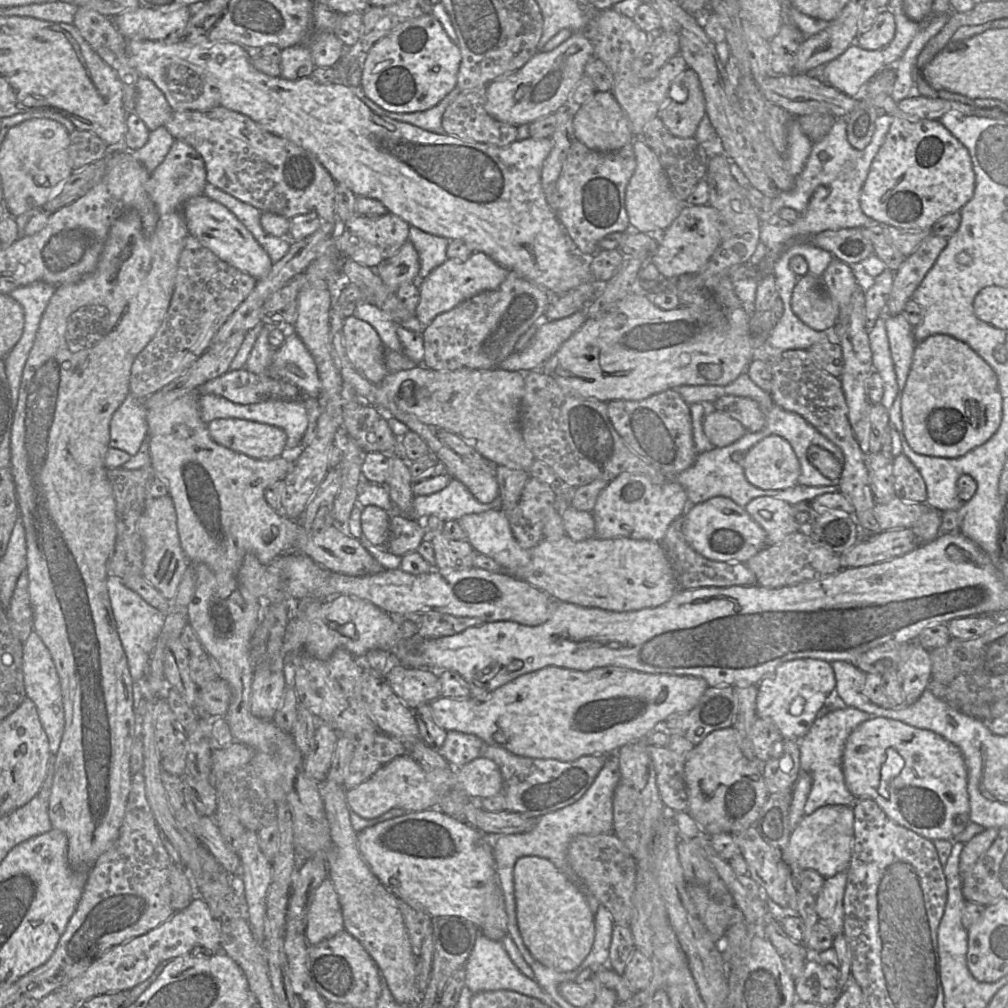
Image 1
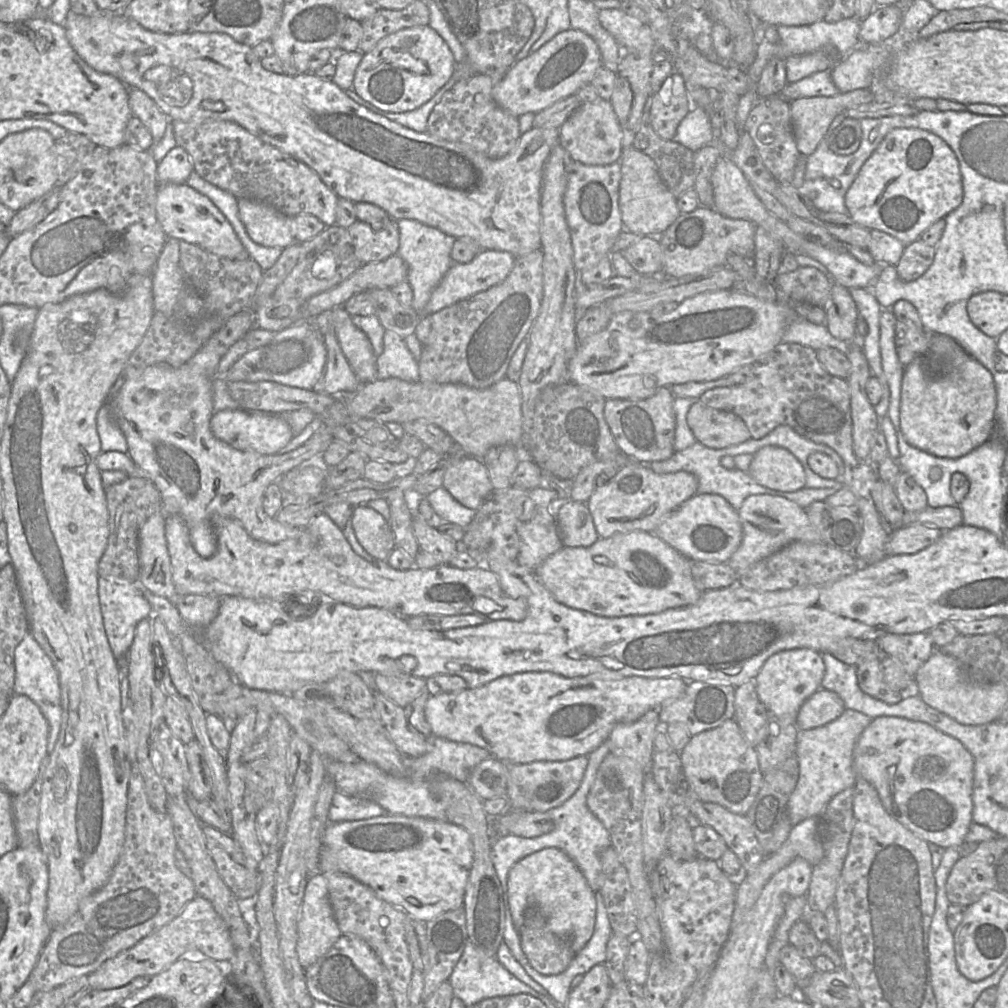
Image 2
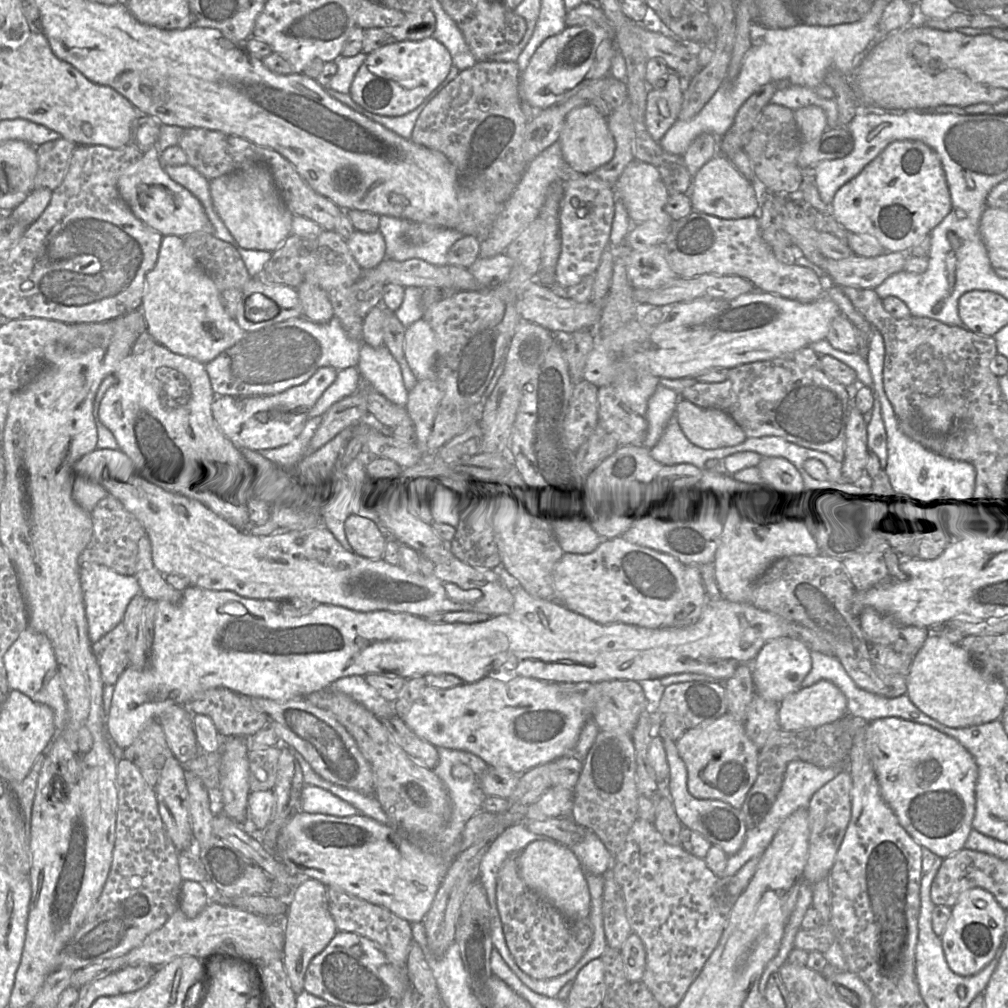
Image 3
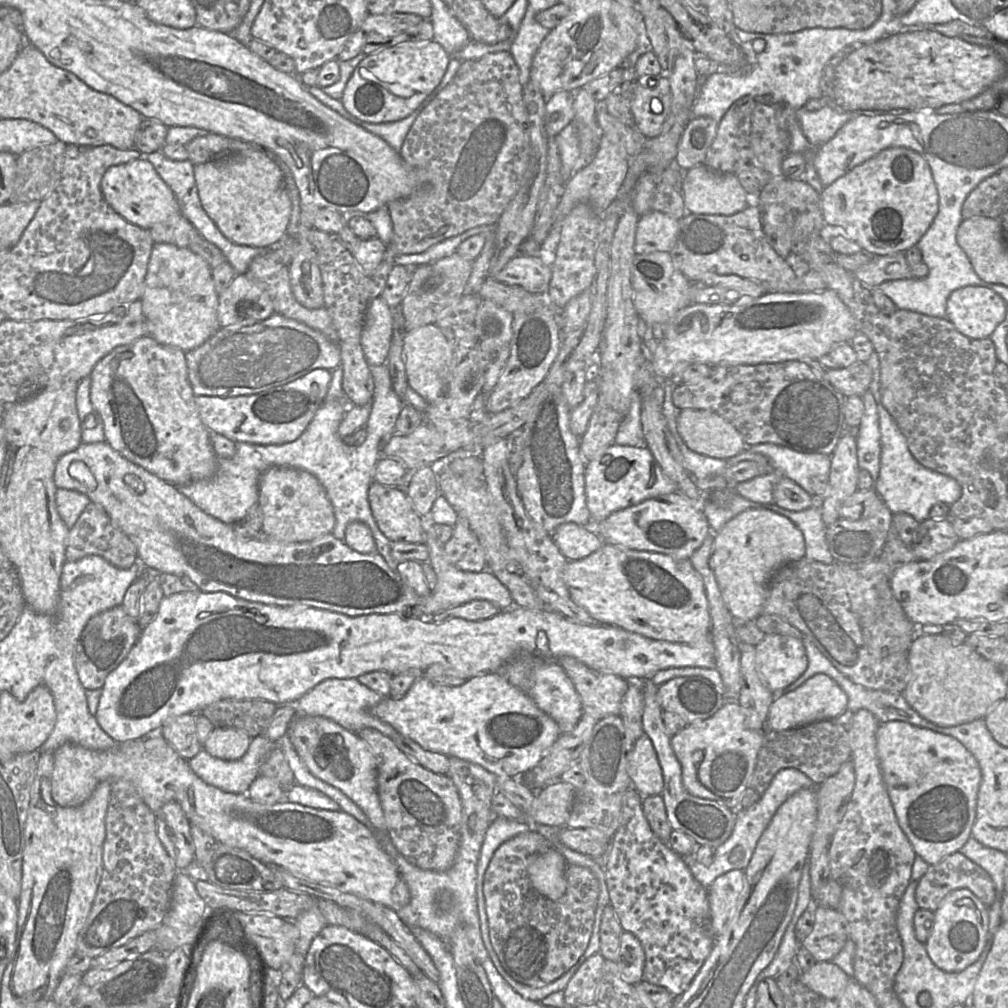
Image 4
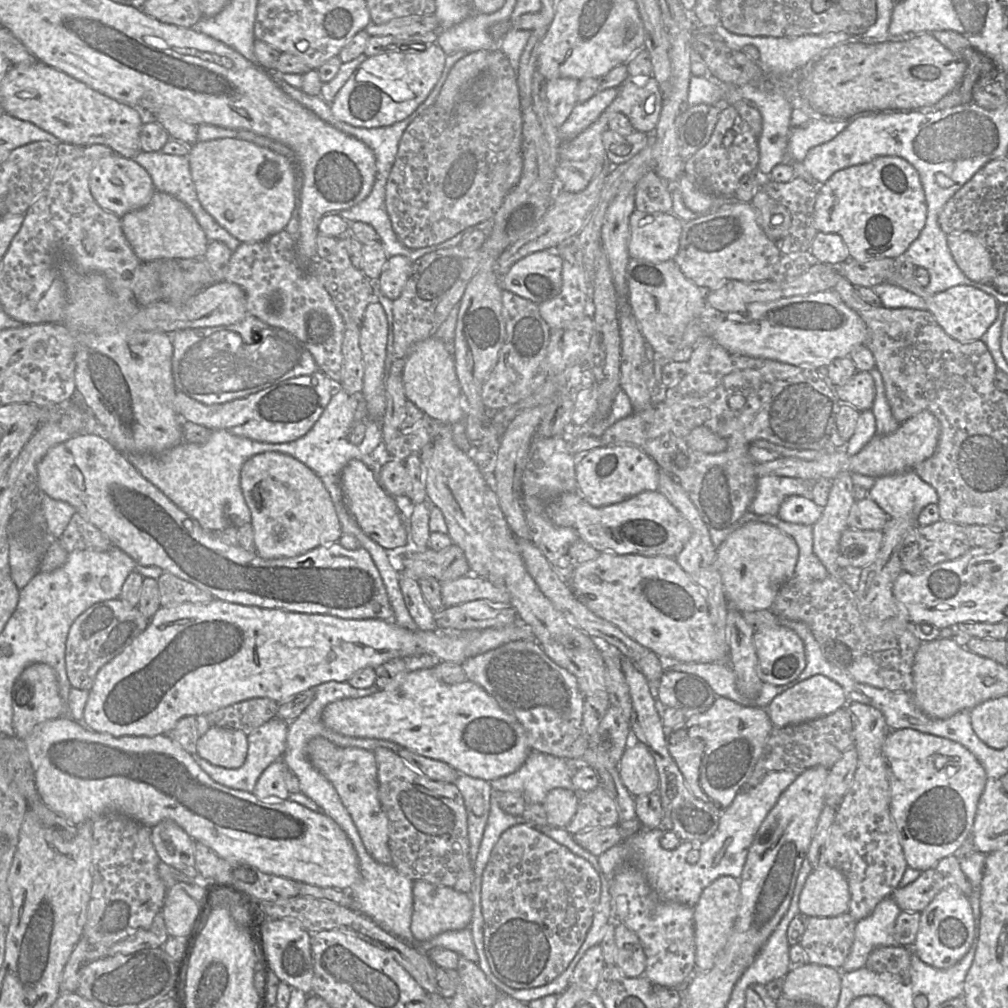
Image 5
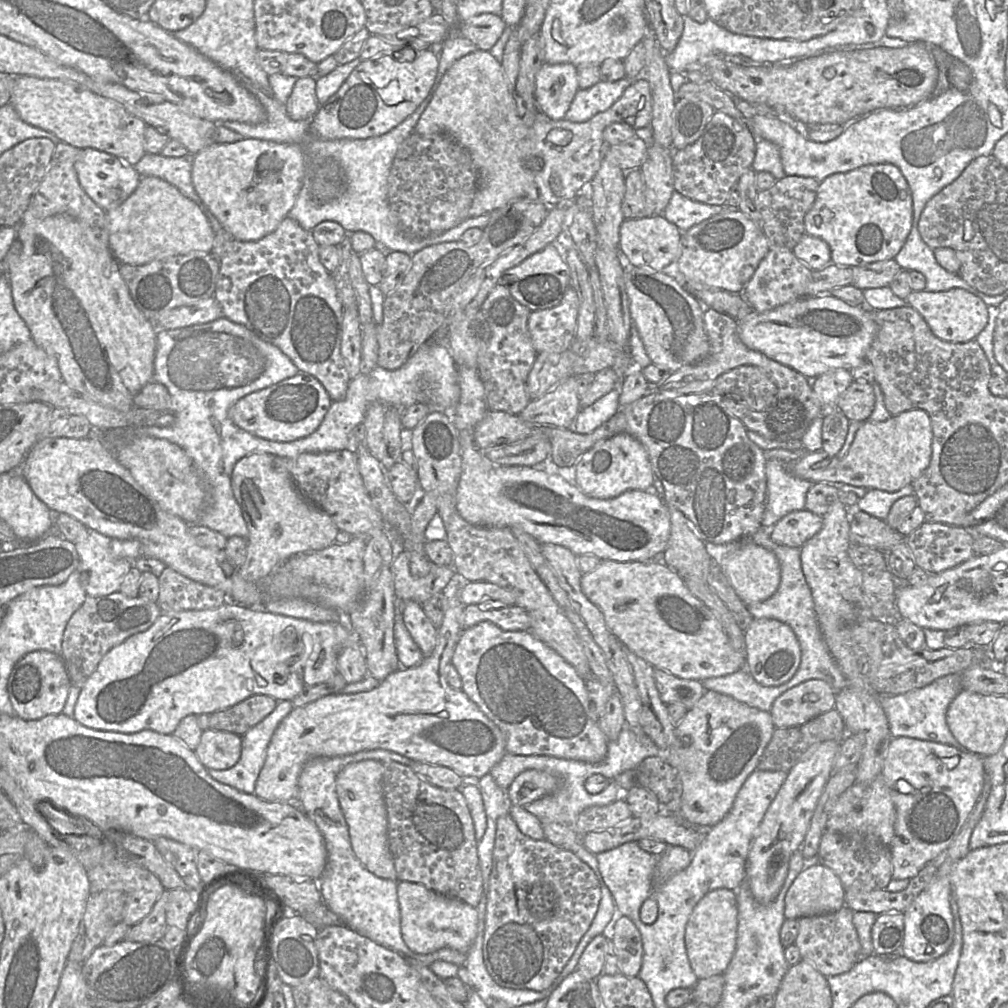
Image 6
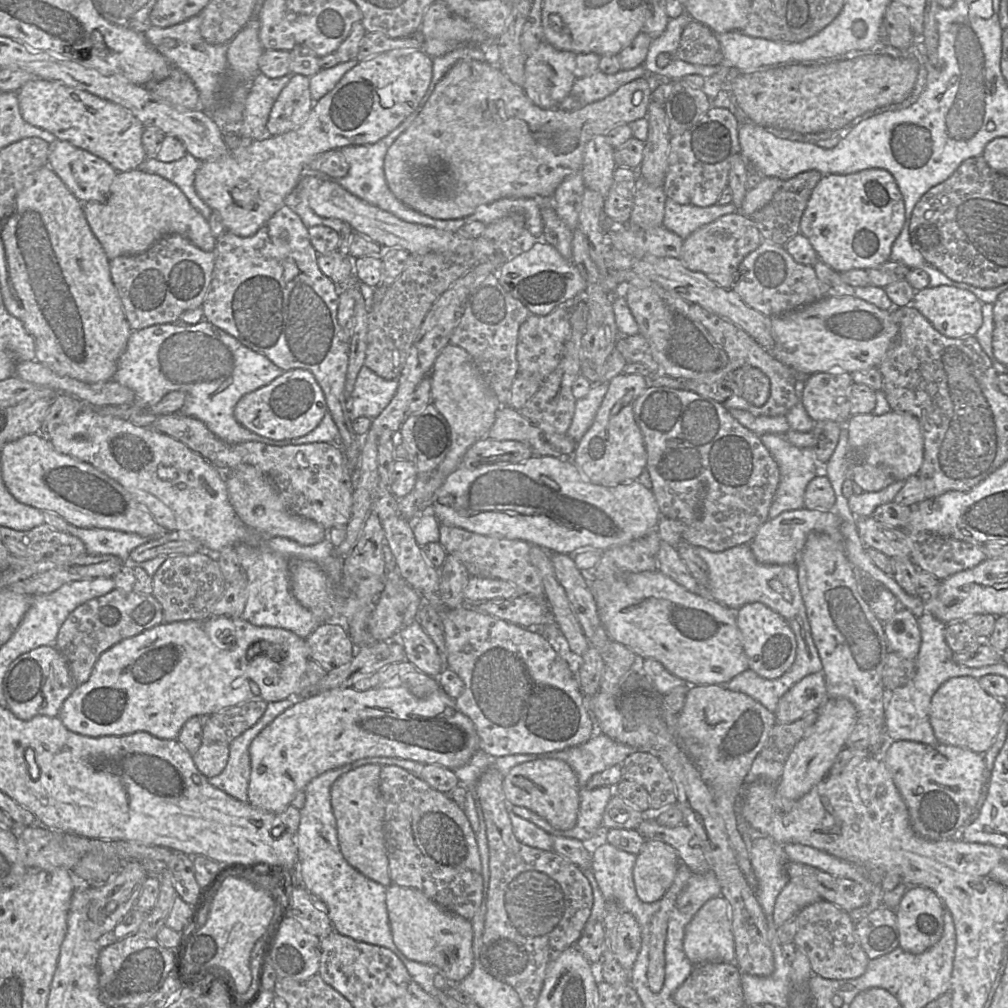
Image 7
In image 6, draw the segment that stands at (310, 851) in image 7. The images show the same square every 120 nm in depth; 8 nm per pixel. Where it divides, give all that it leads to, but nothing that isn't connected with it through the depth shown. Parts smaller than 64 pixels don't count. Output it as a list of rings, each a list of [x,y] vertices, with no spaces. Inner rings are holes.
[[[385,749],[362,751],[338,757],[317,757],[305,764],[298,779],[302,811],[321,832],[327,851],[324,871],[317,880],[322,902],[351,930],[400,953],[406,959],[415,959],[425,966],[441,960],[460,967],[464,965],[467,955],[455,949],[442,948],[429,954],[418,954],[409,949],[401,934],[398,881],[382,879],[369,872],[352,849],[349,828],[340,808],[335,784],[338,773],[346,765],[364,760],[376,760],[380,763],[395,761],[407,766],[413,762],[401,754]]]

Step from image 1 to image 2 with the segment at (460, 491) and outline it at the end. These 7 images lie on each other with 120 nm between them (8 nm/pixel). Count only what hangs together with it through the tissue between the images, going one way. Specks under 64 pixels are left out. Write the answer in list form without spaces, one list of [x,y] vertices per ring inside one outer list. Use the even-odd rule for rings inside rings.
[[[442,486],[425,497],[443,521],[455,523],[463,528],[469,525],[476,514],[476,510],[460,504]]]

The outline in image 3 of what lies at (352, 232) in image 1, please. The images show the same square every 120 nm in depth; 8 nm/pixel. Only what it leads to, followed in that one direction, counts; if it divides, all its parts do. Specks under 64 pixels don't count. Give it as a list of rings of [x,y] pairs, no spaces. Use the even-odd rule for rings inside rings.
[[[379,230],[373,233],[354,231],[347,243],[362,271],[375,268],[386,258],[386,245]]]

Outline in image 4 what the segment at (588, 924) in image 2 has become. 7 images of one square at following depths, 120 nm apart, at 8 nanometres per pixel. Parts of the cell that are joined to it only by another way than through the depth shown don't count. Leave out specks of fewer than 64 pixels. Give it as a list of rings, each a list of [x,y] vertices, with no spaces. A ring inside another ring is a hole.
[[[555,848],[539,855],[528,867],[533,887],[551,900],[561,898],[567,887],[565,857]]]

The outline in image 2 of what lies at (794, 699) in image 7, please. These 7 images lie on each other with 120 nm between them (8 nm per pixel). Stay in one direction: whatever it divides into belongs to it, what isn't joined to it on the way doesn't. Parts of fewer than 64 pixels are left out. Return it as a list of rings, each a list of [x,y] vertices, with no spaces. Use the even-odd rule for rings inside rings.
[[[819,689],[803,702],[795,724],[798,730],[812,729],[835,720],[844,710],[844,702],[835,692]]]

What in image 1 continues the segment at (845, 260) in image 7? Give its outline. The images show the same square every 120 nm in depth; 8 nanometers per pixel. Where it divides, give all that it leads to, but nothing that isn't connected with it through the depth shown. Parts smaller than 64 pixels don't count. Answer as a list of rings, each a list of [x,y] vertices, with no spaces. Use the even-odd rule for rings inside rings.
[[[896,117],[874,157],[860,194],[863,213],[884,225],[907,230],[926,230],[944,216],[960,211],[973,197],[975,172],[966,147],[939,120]]]

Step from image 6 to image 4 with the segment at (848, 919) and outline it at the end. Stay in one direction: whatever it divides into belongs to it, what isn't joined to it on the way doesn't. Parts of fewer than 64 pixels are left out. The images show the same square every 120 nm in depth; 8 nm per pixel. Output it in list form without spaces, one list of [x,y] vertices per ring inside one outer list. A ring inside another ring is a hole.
[[[814,906],[815,921],[810,934],[801,942],[817,962],[831,961],[848,940],[844,916],[835,909]]]

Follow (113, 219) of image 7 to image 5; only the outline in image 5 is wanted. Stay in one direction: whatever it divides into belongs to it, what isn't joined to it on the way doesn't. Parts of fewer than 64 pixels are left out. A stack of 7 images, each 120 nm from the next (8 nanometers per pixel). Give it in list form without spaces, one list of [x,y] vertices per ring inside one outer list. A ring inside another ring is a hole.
[[[155,191],[145,207],[122,216],[121,226],[128,243],[141,262],[203,258],[210,242],[189,208],[177,198],[160,191]]]

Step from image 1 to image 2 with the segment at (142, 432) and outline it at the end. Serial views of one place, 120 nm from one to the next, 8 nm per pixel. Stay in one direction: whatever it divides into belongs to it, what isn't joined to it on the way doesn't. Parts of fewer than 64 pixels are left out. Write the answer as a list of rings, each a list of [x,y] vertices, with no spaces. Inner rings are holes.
[[[114,399],[108,400],[99,410],[96,418],[101,450],[127,453],[126,438],[113,417]]]

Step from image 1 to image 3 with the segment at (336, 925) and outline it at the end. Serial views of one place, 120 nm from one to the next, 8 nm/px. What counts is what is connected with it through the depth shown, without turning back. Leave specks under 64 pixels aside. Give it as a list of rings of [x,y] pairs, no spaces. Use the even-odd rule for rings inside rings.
[[[305,878],[295,891],[293,900],[283,918],[283,964],[289,984],[298,995],[304,990],[304,978],[311,960],[330,943],[337,928],[328,908],[327,887],[320,881]]]

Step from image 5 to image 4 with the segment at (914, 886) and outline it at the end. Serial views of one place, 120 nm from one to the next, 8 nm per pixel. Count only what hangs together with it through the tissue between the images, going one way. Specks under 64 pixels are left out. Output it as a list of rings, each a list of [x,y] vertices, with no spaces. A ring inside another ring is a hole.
[[[956,852],[937,864],[929,866],[926,873],[917,882],[915,900],[918,908],[934,912],[950,892],[958,889],[968,889],[986,906],[997,899],[995,886],[990,875],[963,854]]]

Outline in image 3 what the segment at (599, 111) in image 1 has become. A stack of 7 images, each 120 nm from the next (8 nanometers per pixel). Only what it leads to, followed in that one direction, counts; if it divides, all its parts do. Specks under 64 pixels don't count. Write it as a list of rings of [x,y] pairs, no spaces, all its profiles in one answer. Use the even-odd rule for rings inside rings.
[[[591,104],[574,108],[566,115],[559,142],[564,160],[572,173],[592,173],[608,163],[615,152],[615,140],[608,128],[608,120]]]

